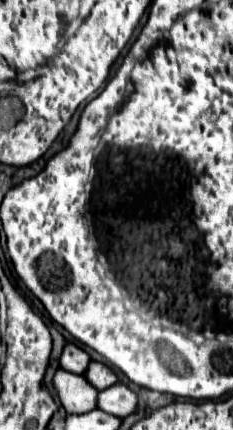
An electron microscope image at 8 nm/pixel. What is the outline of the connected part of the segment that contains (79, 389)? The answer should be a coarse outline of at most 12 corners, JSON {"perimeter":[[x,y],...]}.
{"perimeter":[[56,370],[52,384],[68,414],[96,408],[84,376]]}

